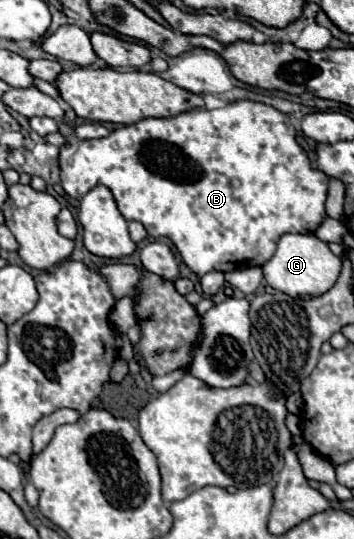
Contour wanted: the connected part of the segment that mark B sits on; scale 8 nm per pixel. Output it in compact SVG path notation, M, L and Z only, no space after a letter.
M235 101L223 109L199 109L199 111L187 111L179 113L169 119L141 119L133 125L121 125L115 131L111 131L103 139L89 139L89 141L71 141L67 143L59 153L59 165L61 165L61 185L69 197L83 197L87 191L91 191L97 185L105 185L111 189L111 193L117 199L117 207L123 213L127 221L139 221L147 229L151 237L169 237L181 255L183 263L203 277L209 271L233 271L233 269L245 269L245 267L261 267L265 261L269 261L275 253L275 245L281 235L285 233L315 233L315 229L321 225L321 221L327 217L325 213L325 199L328 193L328 177L319 171L311 169L309 157L305 149L295 141L295 127L291 121L279 113L277 109L253 103L253 101Z

